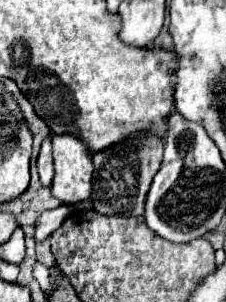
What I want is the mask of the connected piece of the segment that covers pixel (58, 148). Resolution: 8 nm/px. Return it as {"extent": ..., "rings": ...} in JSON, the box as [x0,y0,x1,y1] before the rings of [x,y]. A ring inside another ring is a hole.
{"extent":[52,134,92,204],"rings":[[[54,134],[54,170],[52,196],[64,204],[88,200],[92,194],[92,152],[86,142],[74,134]]]}

